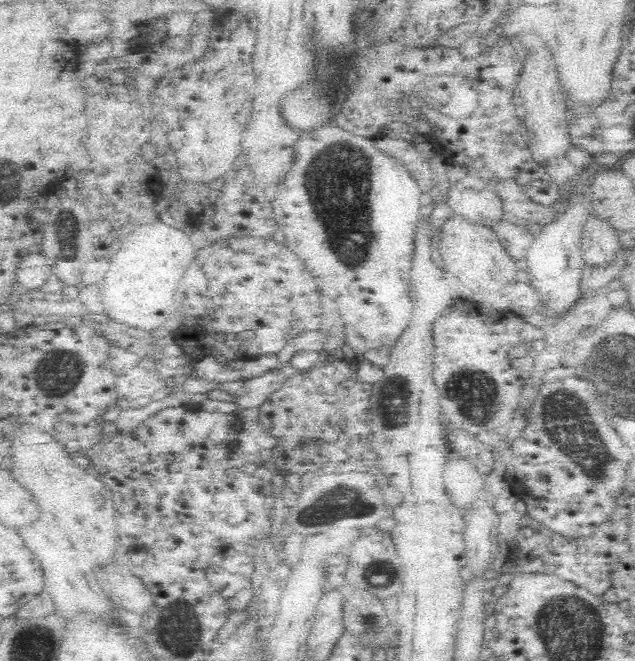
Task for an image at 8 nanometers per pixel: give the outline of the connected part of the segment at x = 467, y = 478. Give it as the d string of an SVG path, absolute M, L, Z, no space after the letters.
M448 446L444 455L444 480L452 502L463 511L478 497L480 488L487 481L479 469L457 455L454 447Z

